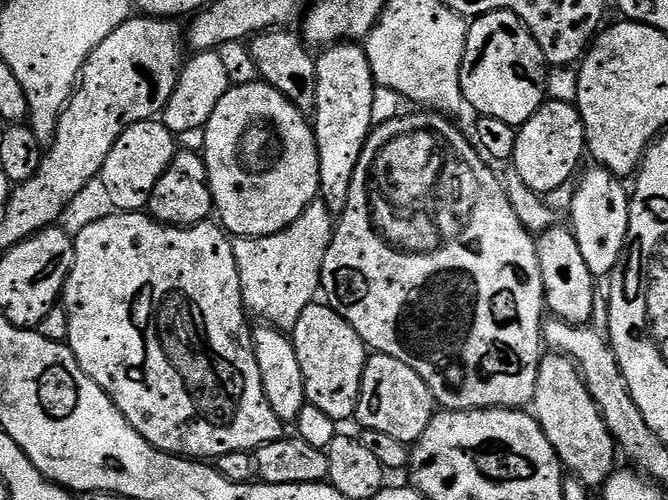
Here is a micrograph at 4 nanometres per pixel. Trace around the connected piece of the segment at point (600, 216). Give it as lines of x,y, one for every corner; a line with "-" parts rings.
592,166
582,176
575,181
577,184
576,193
572,196
570,230
578,242
578,250
582,250
582,258
586,258
586,266
590,266
593,277
608,278
616,265
621,263
628,242
630,192
627,187
624,189
625,181
621,177
605,168

